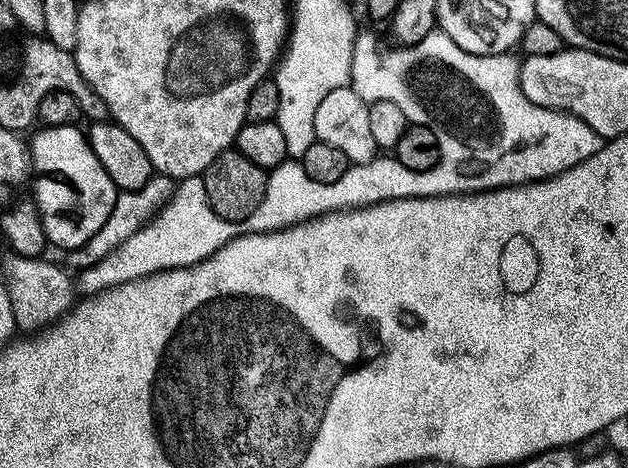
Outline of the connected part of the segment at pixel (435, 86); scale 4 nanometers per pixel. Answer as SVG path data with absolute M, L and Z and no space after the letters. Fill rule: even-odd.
M362 29L362 30L359 30L359 32L358 32L358 36L357 36L357 37L356 37L356 41L355 41L355 42L354 42L354 52L353 52L353 53L352 53L352 73L351 73L351 74L350 74L350 83L351 83L351 84L352 84L352 89L353 89L353 91L354 91L354 92L355 92L355 93L356 93L356 94L358 94L358 96L359 96L359 97L360 97L360 98L361 98L361 99L365 99L365 100L367 100L367 101L370 101L370 100L373 100L373 99L374 99L374 98L375 98L375 97L377 97L377 98L379 98L379 99L387 99L387 100L388 100L388 101L392 101L392 102L395 102L395 103L396 103L396 105L398 105L398 106L399 106L399 107L400 107L400 110L401 110L401 112L402 112L402 113L404 113L404 117L405 117L405 118L406 118L406 119L407 119L407 120L408 120L408 121L409 121L409 122L410 122L410 123L411 123L411 124L415 124L415 123L419 123L419 124L420 124L420 125L424 125L424 126L425 126L425 127L427 127L427 128L428 128L428 129L432 129L432 133L436 133L436 141L437 141L437 142L438 142L438 162L437 162L437 163L435 163L435 164L434 164L434 166L432 166L432 167L430 167L430 168L428 168L428 170L427 170L427 171L409 171L409 170L408 170L408 169L404 169L404 165L400 165L400 161L399 161L399 160L398 160L398 159L395 159L395 158L393 158L393 157L387 157L387 159L382 159L382 158L383 158L383 157L375 157L375 158L374 158L374 159L373 159L373 160L372 160L372 161L371 161L371 163L359 163L359 164L357 164L357 166L355 166L355 167L354 167L354 168L353 168L353 170L348 170L348 171L346 171L346 172L345 172L345 173L344 173L344 177L340 177L340 181L332 181L332 182L331 182L331 183L321 183L321 182L320 182L320 181L312 181L312 177L308 177L308 173L304 173L304 169L303 169L303 168L302 168L302 165L301 165L301 162L298 162L298 161L287 161L287 162L285 162L285 163L281 163L281 165L280 165L280 166L279 166L279 167L275 167L275 168L273 168L273 170L271 170L271 171L270 171L270 172L269 172L269 175L268 175L268 178L267 178L267 181L266 181L266 187L265 187L265 195L264 195L264 197L263 197L263 198L262 198L262 199L261 199L261 203L260 203L260 205L258 205L258 206L257 206L257 207L256 207L256 210L255 210L255 212L254 212L254 213L253 213L253 214L250 214L250 215L249 215L249 217L248 217L248 218L247 218L247 219L246 219L246 221L245 221L245 222L230 222L230 221L228 221L228 220L227 220L227 219L226 219L226 218L222 218L222 217L220 217L220 216L219 216L219 215L218 215L218 214L216 214L216 212L215 212L215 211L214 211L214 210L213 210L213 209L212 209L212 207L211 207L211 205L210 205L210 203L209 203L209 202L208 202L208 201L207 201L207 197L206 197L206 190L205 190L205 189L204 189L204 183L203 183L203 181L202 181L202 178L201 178L201 176L194 176L194 177L192 177L192 178L186 178L186 179L183 179L183 180L181 180L181 181L180 181L180 182L179 182L179 183L178 183L178 184L177 184L177 187L178 187L178 189L177 189L177 190L176 190L176 191L175 191L175 193L174 193L174 187L176 187L176 183L175 183L175 180L173 180L173 179L169 179L169 177L167 177L167 175L160 175L160 174L157 174L157 173L156 173L156 174L154 174L154 176L152 176L152 177L151 177L151 178L150 178L150 180L149 180L149 181L148 181L148 185L144 185L144 186L143 186L143 187L141 187L141 188L140 188L140 189L132 189L132 190L131 190L131 191L119 191L119 193L118 193L118 196L117 196L117 197L116 197L116 205L112 205L112 213L108 213L108 221L104 221L104 225L100 225L100 229L99 229L99 230L98 230L98 232L96 232L96 234L94 234L94 235L93 235L93 236L92 236L92 238L90 238L90 240L88 240L88 241L87 241L87 242L86 242L86 244L84 244L84 246L82 246L82 247L80 247L80 248L77 248L77 250L75 250L75 251L74 251L74 252L73 252L73 255L74 255L74 263L75 263L75 265L76 265L76 266L78 266L78 267L88 267L88 268L86 268L86 269L84 269L84 270L82 270L82 271L81 271L81 272L80 272L80 273L79 273L79 274L78 274L78 275L77 275L77 273L76 273L76 274L75 274L75 277L74 277L74 282L75 282L75 292L76 292L76 293L77 293L77 294L78 294L78 295L79 295L79 296L82 296L82 297L89 297L89 296L91 296L91 295L97 295L97 294L98 294L98 293L100 293L100 292L102 292L102 291L104 291L104 290L106 290L106 289L107 289L107 288L109 288L109 287L118 287L118 286L119 286L119 285L120 285L120 284L126 284L126 283L127 283L127 282L128 282L128 281L132 281L132 280L136 280L136 279L142 279L142 278L143 278L143 277L144 277L144 276L148 276L148 275L152 275L152 274L154 274L154 273L156 273L156 272L160 272L160 271L169 271L169 270L170 270L170 269L172 269L172 268L178 268L178 267L188 267L188 266L190 266L190 265L192 265L192 264L196 264L196 263L198 263L198 262L199 262L199 261L200 261L200 260L202 260L202 259L207 259L207 257L209 257L209 256L211 256L211 255L212 255L212 254L213 254L213 253L214 253L214 252L216 252L216 251L218 251L218 250L219 250L219 249L220 249L220 248L222 248L222 247L223 247L223 245L225 245L225 244L226 244L226 243L229 243L229 242L230 242L230 241L231 241L231 240L233 240L233 239L234 239L234 238L235 238L235 237L236 237L236 236L240 236L240 235L247 235L247 234L258 234L258 233L260 233L260 232L270 232L270 231L276 231L276 230L279 230L279 229L285 229L285 228L288 228L288 227L292 227L292 226L294 226L294 224L295 224L295 223L297 223L297 222L299 222L299 221L305 221L305 220L308 220L308 219L312 219L312 218L315 218L315 217L317 217L317 216L319 216L319 215L328 215L328 214L330 214L330 212L332 212L332 211L337 211L337 210L339 210L339 209L353 209L353 208L355 208L355 207L370 207L370 206L371 206L371 205L372 205L372 204L373 204L373 203L382 203L382 202L383 202L383 201L385 201L385 199L411 199L411 198L412 198L412 197L436 197L436 196L437 196L437 195L468 195L468 194L471 194L471 193L473 193L473 192L475 192L475 191L495 191L495 189L497 189L497 187L516 187L516 186L518 186L518 184L519 184L519 183L537 183L537 182L539 182L539 181L541 181L541 180L544 180L544 179L551 179L551 178L552 178L552 176L553 176L553 175L558 175L558 174L560 174L560 173L561 173L561 172L562 172L562 171L566 171L566 170L568 170L568 168L569 168L569 167L574 167L574 166L576 166L576 164L578 164L578 163L579 163L579 162L580 162L580 161L584 161L584 160L585 160L585 159L587 159L587 158L588 158L588 157L592 157L592 156L593 156L593 155L594 155L594 154L596 154L596 153L597 153L597 152L598 152L598 150L600 150L600 149L601 149L601 148L602 148L602 147L603 147L603 146L604 146L604 140L603 140L603 137L602 137L602 135L601 135L601 134L600 134L600 133L596 133L596 129L592 129L592 128L591 128L591 127L589 127L589 126L588 126L588 124L587 124L587 123L586 123L586 122L585 122L585 121L584 121L584 120L582 120L582 119L581 119L581 118L580 118L580 117L576 117L576 116L575 116L575 115L571 115L571 114L570 114L570 112L569 112L569 111L553 111L553 110L552 110L552 109L548 109L548 108L547 108L547 107L541 107L541 106L540 106L540 105L534 105L534 104L533 104L533 103L532 103L532 101L528 101L528 97L524 97L524 93L523 93L523 92L522 92L522 90L521 90L521 89L520 89L520 77L519 77L519 76L518 76L518 68L519 68L519 66L520 66L520 63L519 63L519 60L518 60L518 59L517 59L517 58L516 58L516 59L515 59L515 60L514 60L514 59L513 59L513 58L514 58L514 57L515 57L515 56L514 56L514 55L513 55L513 54L510 54L510 53L507 53L507 54L505 54L505 55L473 55L473 54L472 54L472 53L468 53L468 52L467 52L467 51L465 51L465 50L464 50L464 49L460 49L460 48L459 48L459 47L457 47L457 45L456 45L456 44L455 44L455 43L454 43L454 42L453 42L453 41L451 41L451 39L450 39L450 38L449 38L449 37L448 37L448 36L446 36L446 35L445 35L445 34L444 34L444 33L443 33L443 32L442 32L442 31L441 31L441 29L436 29L436 30L435 30L435 31L433 31L433 32L432 32L432 33L428 33L428 37L424 37L424 41L420 41L420 42L419 42L419 43L417 43L417 44L416 44L416 45L412 45L412 46L411 46L411 47L403 47L403 46L401 46L401 45L398 45L398 46L395 46L395 47L394 47L394 48L393 48L393 49L394 49L394 50L395 50L395 51L389 51L389 49L388 49L388 48L386 48L386 47L381 47L381 45L380 45L380 44L378 44L378 39L377 39L377 37L376 37L376 36L374 36L374 35L373 35L373 33L372 33L372 32L370 32L370 31L366 31L366 29ZM166 202L168 202L168 203L167 203L167 205L166 205L166 207L165 207L165 208L164 208L164 209L163 209L163 210L162 210L162 211L161 211L161 213L160 213L160 215L158 215L158 216L156 216L156 217L155 217L155 218L154 218L154 219L153 219L153 220L152 220L152 221L151 221L151 222L150 222L150 223L148 223L148 224L146 224L146 225L145 225L145 223L146 223L146 222L148 222L148 221L149 221L149 219L150 219L150 218L152 218L152 217L153 217L153 215L154 215L154 214L156 214L156 213L157 213L157 211L158 211L158 210L160 210L160 209L161 209L161 207L162 207L162 206L164 206L164 205L165 205L165 203L166 203Z

